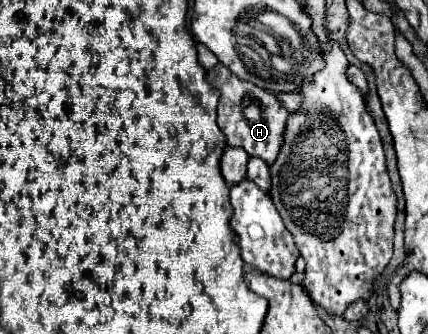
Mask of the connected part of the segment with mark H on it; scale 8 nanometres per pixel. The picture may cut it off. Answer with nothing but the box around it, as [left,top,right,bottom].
[207,66,289,164]

